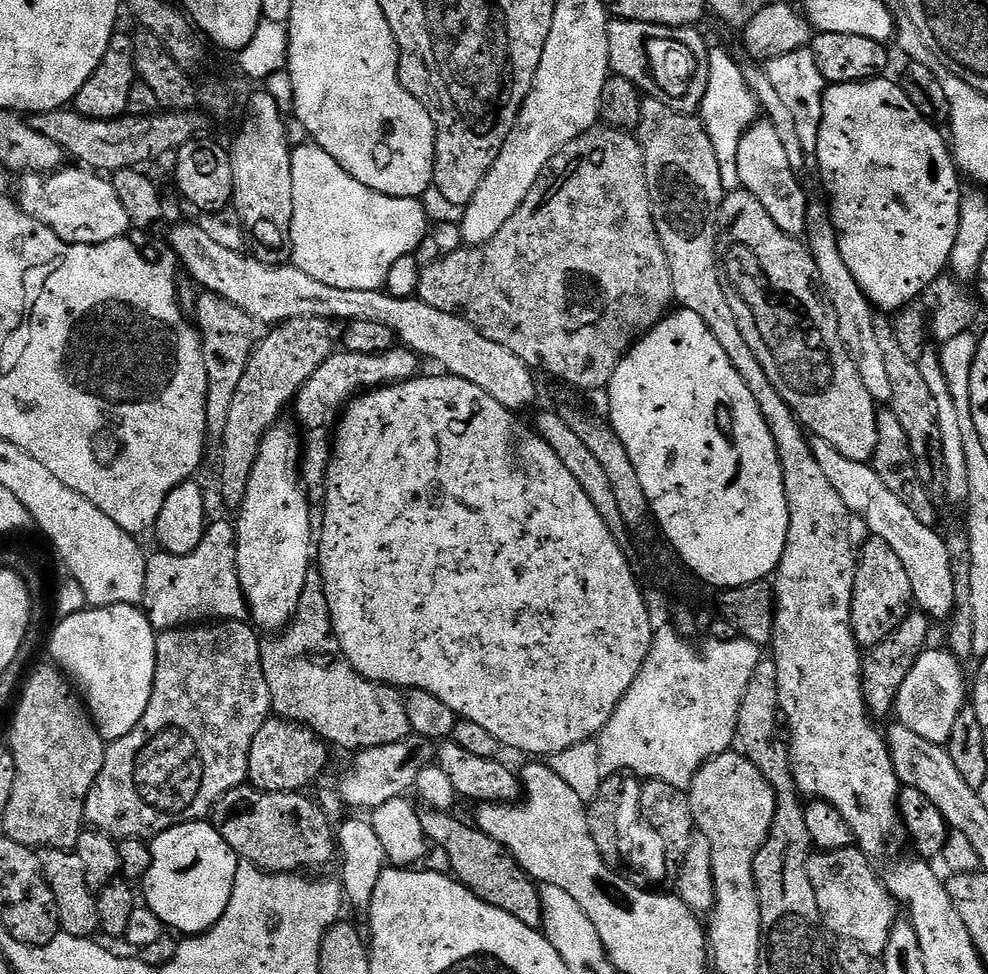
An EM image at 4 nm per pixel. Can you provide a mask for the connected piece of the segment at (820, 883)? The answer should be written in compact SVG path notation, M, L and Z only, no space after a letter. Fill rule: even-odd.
M856 846L833 852L817 851L808 861L808 878L810 886L814 890L814 898L818 900L818 910L825 929L833 937L858 942L858 946L862 946L862 950L866 950L866 954L880 958L884 955L886 942L894 923L894 915L892 916L894 901L889 896L887 888L884 887L883 879L878 872L876 876L872 864L870 857Z

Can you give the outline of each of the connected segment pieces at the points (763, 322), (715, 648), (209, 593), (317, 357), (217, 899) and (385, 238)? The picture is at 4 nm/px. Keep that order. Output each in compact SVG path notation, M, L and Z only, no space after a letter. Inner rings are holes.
M743 190L725 195L716 215L716 226L716 263L720 265L720 283L724 286L726 302L730 302L730 310L734 310L742 338L746 338L750 350L754 350L754 358L762 362L766 378L770 378L796 419L815 439L830 442L830 446L850 462L869 463L878 440L878 404L870 390L866 390L850 354L844 349L838 334L838 318L824 295L811 252L797 237L778 230L774 218L766 214L766 206L762 206L754 194Z
M657 627L652 634L652 645L646 654L646 658L642 662L642 670L638 670L638 678L634 678L634 682L630 686L630 690L626 690L626 694L622 698L622 702L618 702L618 706L614 710L614 714L610 718L610 722L606 722L606 726L601 730L598 737L598 747L600 749L600 770L604 774L620 774L623 768L629 768L632 772L644 776L648 780L661 780L675 788L683 788L685 790L691 788L692 779L696 776L696 771L703 766L706 761L712 759L713 756L723 756L731 749L736 742L736 719L738 718L738 710L742 702L742 694L746 694L746 686L750 683L750 674L754 674L754 670L760 665L762 659L761 645L750 642L743 638L731 638L732 640L708 640L700 648L700 661L697 664L688 664L688 644L689 641L676 631L675 627L668 628Z
M213 519L202 542L190 554L175 556L163 550L146 560L143 611L157 630L196 626L201 622L247 621L249 604L240 585L236 561L236 529L231 523Z
M294 318L284 320L259 337L248 360L246 374L238 382L230 415L226 417L226 430L220 444L220 496L232 507L239 509L244 501L250 470L262 450L262 438L268 429L281 419L280 411L293 403L296 393L303 390L308 379L326 362L338 344L338 328L326 318Z
M193 820L183 824L175 824L173 828L167 828L151 841L152 861L150 870L144 875L142 887L143 903L173 933L183 934L185 937L199 936L201 932L209 932L226 914L226 906L230 902L230 894L234 890L234 878L238 874L238 866L242 863L239 856L218 834L215 824L203 820Z
M305 142L301 148L298 146L292 148L292 225L290 226L292 243L290 245L290 260L298 270L302 270L302 274L310 274L310 278L315 278L318 282L326 282L326 286L338 286L338 290L383 289L386 274L390 272L390 266L394 266L394 262L398 262L398 258L413 255L417 251L415 248L423 240L425 243L429 232L430 221L424 205L419 199L411 200L410 198L387 196L362 186L362 182L358 182L358 178L346 174L346 170L342 170L342 166L338 166L338 162L334 162L334 158L330 158L330 154L326 154L326 150L322 150L317 144Z

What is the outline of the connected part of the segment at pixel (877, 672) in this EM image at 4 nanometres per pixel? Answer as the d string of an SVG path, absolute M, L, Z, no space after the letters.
M919 610L909 611L904 619L878 646L867 649L860 662L860 681L864 687L864 700L868 703L869 717L884 716L893 711L899 687L906 680L907 672L914 666L917 658L928 643L929 617Z

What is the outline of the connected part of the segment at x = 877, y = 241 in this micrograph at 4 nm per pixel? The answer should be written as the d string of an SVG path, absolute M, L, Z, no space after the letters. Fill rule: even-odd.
M873 78L871 80L859 80L856 84L834 84L824 89L824 105L822 106L822 122L820 123L820 129L818 130L818 146L814 153L814 159L816 164L820 167L820 180L824 183L824 192L828 195L828 204L832 207L832 217L830 217L830 223L833 228L836 229L837 237L840 241L840 249L842 250L842 258L846 262L846 266L850 266L850 274L854 274L854 278L858 282L858 286L864 291L866 298L874 305L881 313L895 314L902 308L909 307L920 295L927 293L934 281L941 279L945 275L946 269L949 267L949 260L951 258L952 251L954 250L955 240L958 238L959 228L959 212L960 212L960 199L962 195L962 188L960 188L960 180L962 181L961 173L958 171L956 162L952 158L950 151L949 141L946 139L945 133L941 131L937 125L932 121L927 120L919 110L914 106L914 102L910 102L910 98L906 98L906 94L900 88L899 83L895 79L893 80L880 80L884 78Z

